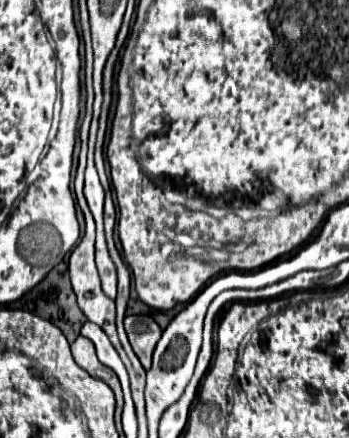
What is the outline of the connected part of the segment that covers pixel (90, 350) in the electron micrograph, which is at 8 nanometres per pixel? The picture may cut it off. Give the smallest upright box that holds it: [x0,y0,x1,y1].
[72,336,122,422]

